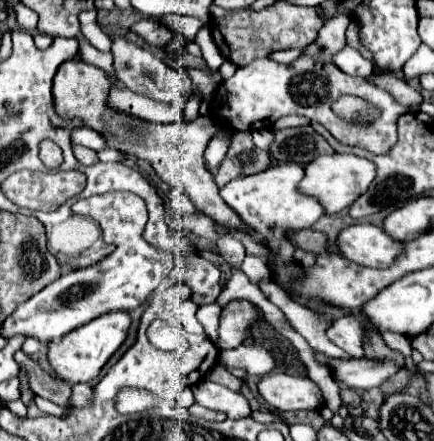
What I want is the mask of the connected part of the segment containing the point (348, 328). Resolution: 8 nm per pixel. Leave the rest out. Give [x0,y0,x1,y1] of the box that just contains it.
[328,317,364,359]

